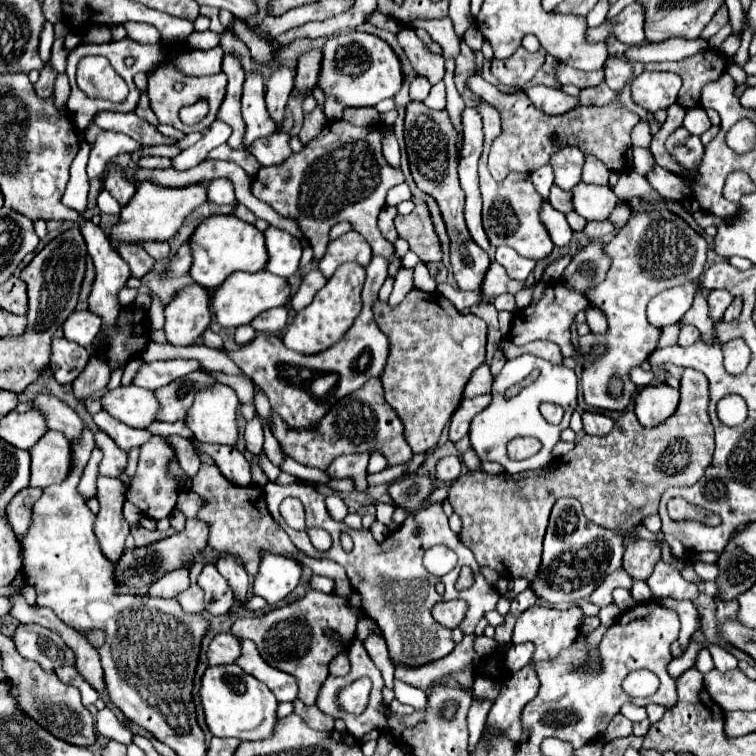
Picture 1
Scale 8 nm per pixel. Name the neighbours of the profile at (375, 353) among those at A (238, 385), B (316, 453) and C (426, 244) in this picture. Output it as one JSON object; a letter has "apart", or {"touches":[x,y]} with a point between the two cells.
{"A":{"touches":[250,379]},"B":{"touches":[325,414]},"C":"apart"}

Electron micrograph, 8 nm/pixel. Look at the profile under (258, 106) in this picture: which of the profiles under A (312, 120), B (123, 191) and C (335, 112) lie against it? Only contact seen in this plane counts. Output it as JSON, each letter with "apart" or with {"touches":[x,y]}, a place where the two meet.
{"A":"apart","B":"apart","C":"apart"}

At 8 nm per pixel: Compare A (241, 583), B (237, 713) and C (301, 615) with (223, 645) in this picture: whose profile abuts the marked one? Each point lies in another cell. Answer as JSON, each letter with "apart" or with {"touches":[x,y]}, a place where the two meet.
{"A":"apart","B":{"touches":[222,664]},"C":{"touches":[235,636]}}

